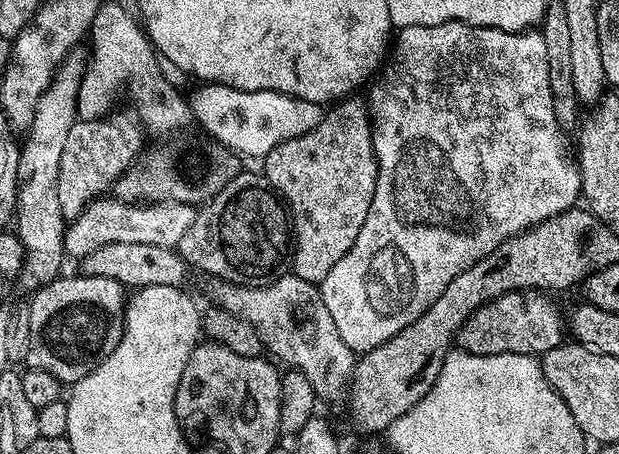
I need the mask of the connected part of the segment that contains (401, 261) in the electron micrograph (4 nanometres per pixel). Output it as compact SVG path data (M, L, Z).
M448 21L438 25L407 27L396 35L397 42L394 45L392 42L391 56L383 72L372 82L373 90L367 96L367 108L373 127L373 150L377 156L377 186L371 199L371 211L367 211L367 219L363 219L363 231L359 231L359 239L355 239L351 251L347 251L347 255L343 255L343 259L339 259L339 263L327 271L327 279L319 283L321 298L323 303L327 303L331 319L335 319L339 339L347 343L354 355L371 351L387 343L387 339L399 335L399 331L407 326L414 325L433 306L435 299L443 295L447 283L451 283L455 275L463 275L467 267L491 255L491 251L495 251L495 247L499 247L499 243L508 237L522 233L524 229L532 229L534 225L574 208L581 197L581 170L574 158L572 161L565 154L566 134L555 119L555 103L549 86L547 46L543 44L541 32L512 33L468 25L462 21Z

